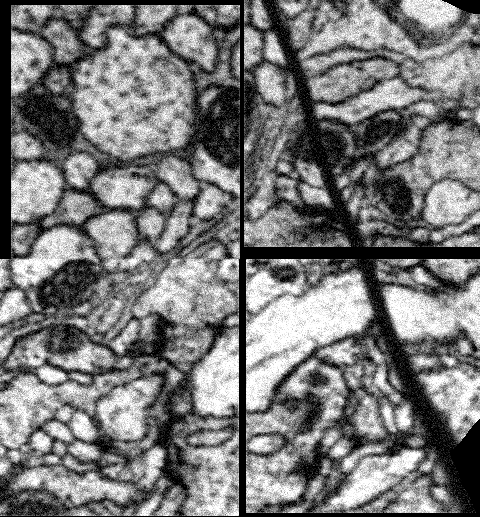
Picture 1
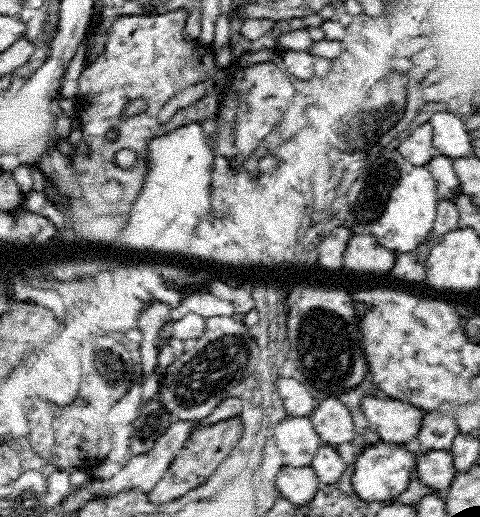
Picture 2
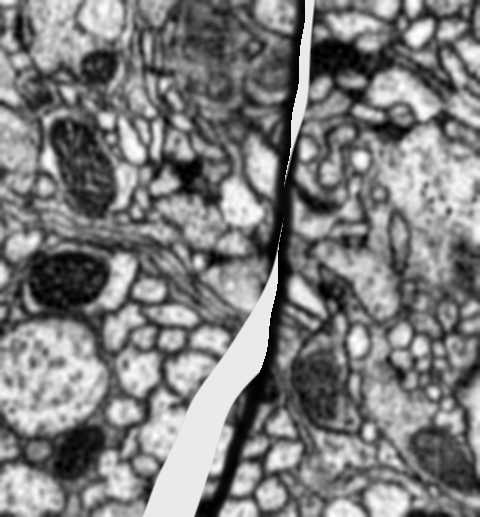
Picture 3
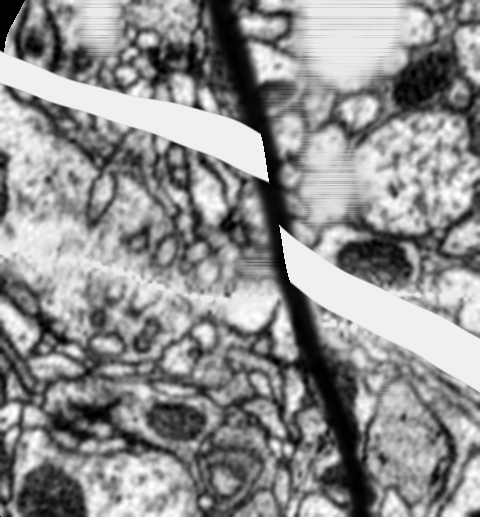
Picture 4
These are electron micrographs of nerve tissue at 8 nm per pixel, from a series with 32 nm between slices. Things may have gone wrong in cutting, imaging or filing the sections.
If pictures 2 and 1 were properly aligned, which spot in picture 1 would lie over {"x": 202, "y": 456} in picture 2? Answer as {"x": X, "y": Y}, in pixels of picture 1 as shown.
{"x": 341, "y": 81}

